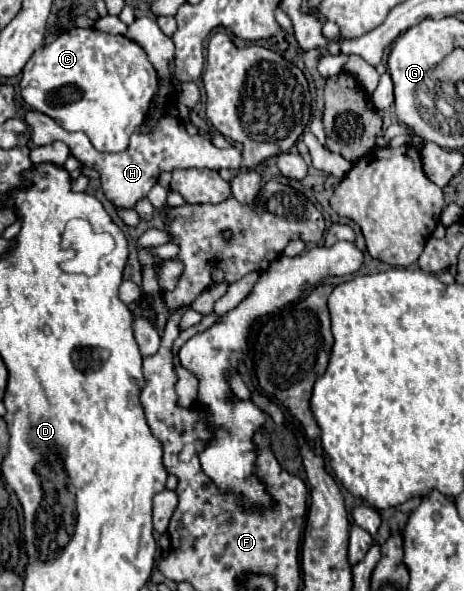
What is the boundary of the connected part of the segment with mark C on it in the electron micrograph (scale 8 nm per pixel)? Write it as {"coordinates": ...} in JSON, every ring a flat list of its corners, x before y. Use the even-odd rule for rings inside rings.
{"coordinates":[[69,26,55,42,35,50,21,76,21,96,33,110,51,116,69,132,85,132,101,152,127,148,159,84,153,64,137,42,79,26]]}

